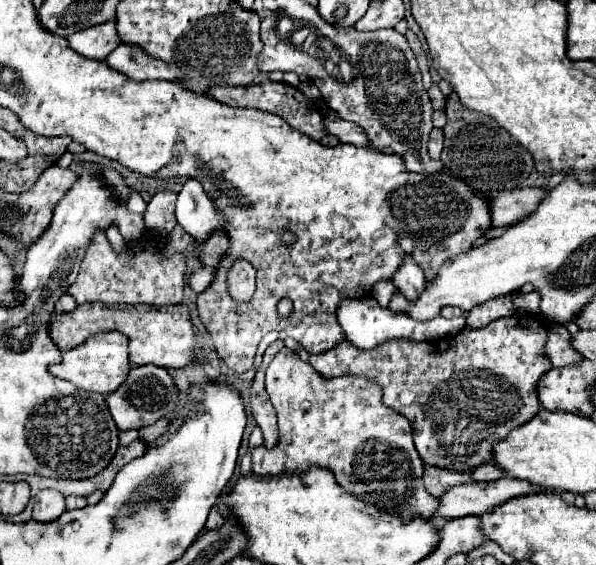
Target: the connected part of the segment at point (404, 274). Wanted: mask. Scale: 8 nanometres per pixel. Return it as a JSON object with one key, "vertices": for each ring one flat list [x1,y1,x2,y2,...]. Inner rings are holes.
{"vertices":[[405,257,401,269,397,269,397,273,393,275,393,283,409,301,415,301,425,289,425,275,421,267,417,267,413,257]]}

